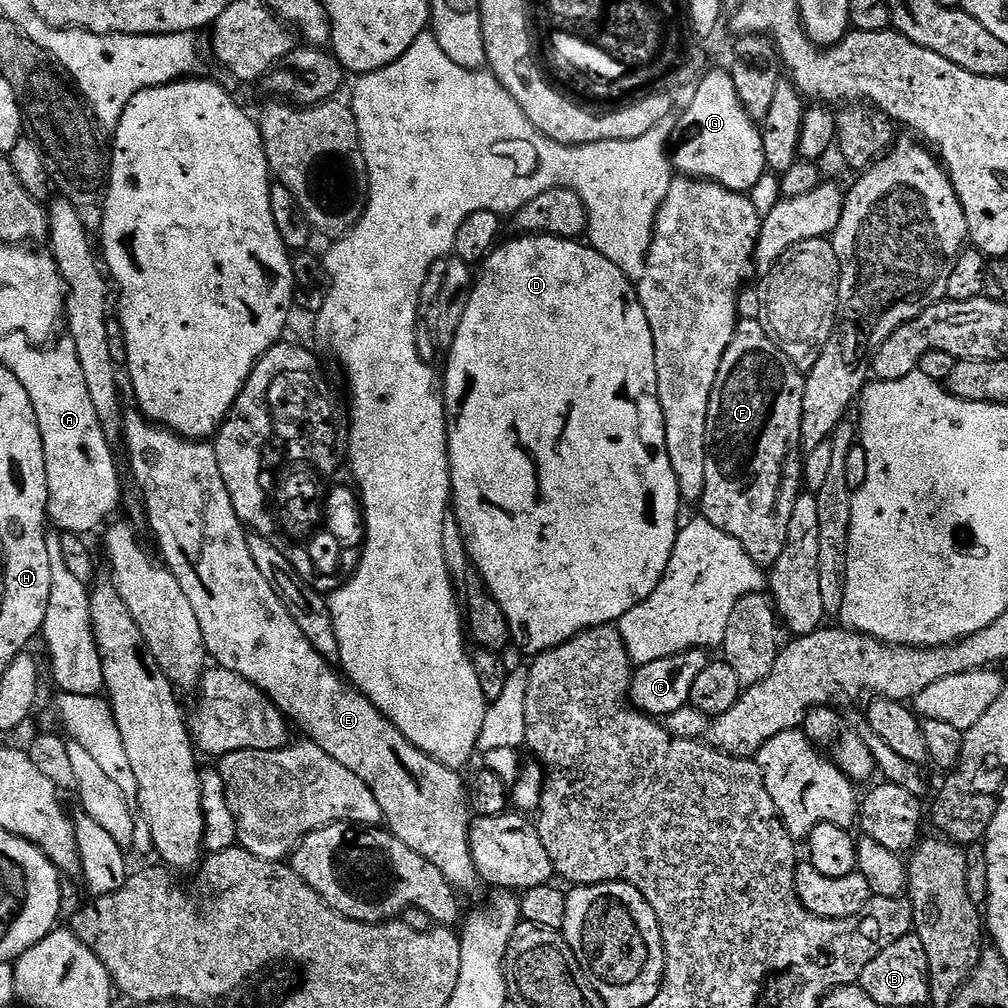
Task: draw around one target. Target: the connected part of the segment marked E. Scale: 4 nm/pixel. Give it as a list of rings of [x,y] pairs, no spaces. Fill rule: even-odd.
[[[125,411],[122,416],[122,445],[124,444],[125,450],[128,451],[128,468],[132,471],[133,482],[140,487],[140,496],[144,499],[145,510],[148,511],[148,524],[152,527],[152,532],[156,535],[157,542],[160,543],[161,554],[164,555],[165,561],[163,560],[163,563],[168,571],[174,574],[174,578],[178,578],[178,586],[182,586],[182,594],[186,594],[186,599],[189,600],[190,607],[193,608],[194,614],[198,618],[198,626],[202,626],[205,653],[211,659],[213,656],[216,659],[213,661],[219,667],[246,678],[246,682],[250,682],[259,692],[264,693],[275,704],[277,710],[291,721],[295,727],[297,724],[304,731],[301,733],[307,739],[313,740],[326,754],[330,754],[330,758],[334,758],[334,762],[339,762],[341,766],[346,766],[346,770],[350,770],[350,774],[356,774],[366,784],[370,794],[374,794],[374,798],[378,800],[378,806],[384,815],[383,823],[386,825],[387,831],[398,837],[402,842],[406,842],[406,846],[410,846],[410,850],[422,854],[422,858],[434,862],[434,866],[438,866],[438,870],[442,870],[442,874],[450,881],[453,888],[463,890],[463,888],[474,887],[475,884],[478,884],[478,877],[474,866],[474,858],[470,854],[470,846],[468,845],[470,809],[466,803],[465,777],[463,775],[460,777],[456,773],[459,771],[455,767],[442,764],[433,759],[432,756],[428,756],[418,750],[386,717],[381,715],[378,709],[357,688],[353,688],[351,683],[329,661],[325,660],[310,646],[310,642],[302,634],[302,630],[298,630],[298,626],[290,618],[286,606],[282,606],[278,594],[274,594],[274,590],[270,590],[270,582],[266,582],[266,578],[262,578],[258,566],[254,566],[254,558],[250,558],[249,533],[234,510],[234,502],[230,502],[230,490],[226,490],[226,482],[222,482],[222,470],[218,470],[218,454],[215,447],[208,442],[186,440],[184,437],[171,432],[168,428],[161,428],[159,424],[154,424],[151,420],[147,420],[139,411],[131,411]]]

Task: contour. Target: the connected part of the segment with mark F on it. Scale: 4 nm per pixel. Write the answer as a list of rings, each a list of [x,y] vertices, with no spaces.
[[[741,319],[730,344],[726,346],[722,366],[718,366],[718,378],[710,394],[704,443],[706,480],[698,501],[699,515],[718,530],[736,538],[756,566],[771,566],[782,558],[790,514],[794,514],[794,502],[802,492],[800,434],[805,379],[805,373],[791,364],[782,349],[768,336],[759,319]]]

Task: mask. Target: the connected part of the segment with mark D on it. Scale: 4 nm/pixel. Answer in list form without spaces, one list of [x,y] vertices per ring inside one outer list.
[[[520,234],[517,240],[505,239],[497,243],[492,253],[482,265],[482,271],[478,279],[472,285],[472,291],[468,294],[468,305],[464,307],[462,322],[458,326],[458,334],[452,343],[452,349],[447,352],[448,369],[442,372],[442,399],[444,401],[444,418],[448,426],[448,473],[452,476],[450,508],[457,518],[458,526],[464,536],[465,550],[468,552],[469,561],[476,567],[478,574],[484,580],[484,587],[492,595],[494,602],[502,610],[502,614],[508,623],[508,635],[520,643],[524,652],[539,654],[557,648],[559,644],[565,644],[570,638],[577,636],[579,632],[585,632],[587,628],[597,628],[603,624],[615,625],[634,606],[638,606],[658,586],[658,582],[664,577],[666,566],[670,562],[670,554],[674,550],[674,542],[678,531],[676,519],[680,516],[680,504],[682,497],[678,490],[678,478],[674,478],[674,466],[670,466],[670,454],[666,450],[666,422],[662,414],[662,406],[658,398],[658,370],[654,362],[654,334],[650,334],[650,322],[646,322],[646,310],[642,310],[642,302],[636,293],[636,284],[610,258],[606,258],[587,242],[581,242],[576,238],[567,236],[549,236],[547,234]]]

